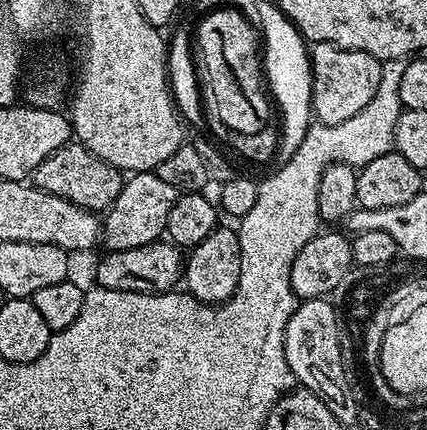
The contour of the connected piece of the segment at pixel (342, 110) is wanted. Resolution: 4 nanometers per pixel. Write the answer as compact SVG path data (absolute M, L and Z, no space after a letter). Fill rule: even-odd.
M316 43L311 46L310 56L312 64L312 113L321 126L334 127L338 123L352 120L354 115L358 115L362 111L362 107L366 107L370 103L370 99L378 96L378 83L384 74L384 66L374 55L366 55L366 51L340 49L336 45Z

